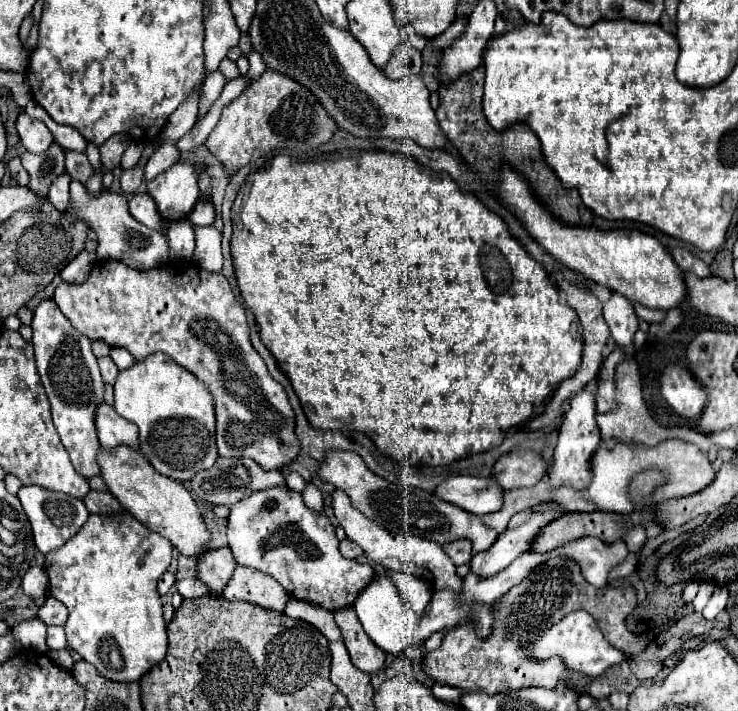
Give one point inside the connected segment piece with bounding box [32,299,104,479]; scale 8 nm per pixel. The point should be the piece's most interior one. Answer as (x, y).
(68, 369)

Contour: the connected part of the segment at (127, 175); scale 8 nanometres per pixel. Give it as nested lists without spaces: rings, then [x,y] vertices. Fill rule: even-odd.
[[[136,165],[132,169],[124,169],[122,175],[120,175],[120,185],[126,193],[136,193],[138,187],[142,185],[142,179],[144,179],[144,169],[142,165]]]

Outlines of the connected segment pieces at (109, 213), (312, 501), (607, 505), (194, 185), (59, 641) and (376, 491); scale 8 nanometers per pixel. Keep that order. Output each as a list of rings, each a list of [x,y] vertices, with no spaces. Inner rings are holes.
[[[72,183],[70,185],[70,203],[64,213],[78,221],[86,221],[86,225],[96,233],[96,237],[98,237],[96,259],[122,261],[140,271],[158,267],[168,261],[166,237],[162,233],[150,231],[148,227],[138,223],[128,211],[128,201],[118,193],[100,191],[98,195],[92,195],[86,191],[86,187],[82,183]]]
[[[306,483],[302,495],[310,509],[322,509],[322,493],[318,491],[318,487],[314,483]]]
[[[666,439],[658,443],[658,447],[622,447],[622,443],[618,443],[618,447],[610,447],[610,451],[598,445],[596,453],[590,457],[590,469],[592,469],[592,481],[580,493],[588,497],[596,505],[598,511],[612,511],[612,513],[622,513],[622,515],[628,515],[640,507],[640,503],[632,501],[630,483],[634,475],[642,471],[658,469],[666,475],[666,481],[650,493],[650,501],[644,503],[646,507],[654,503],[662,503],[666,499],[698,493],[706,485],[710,485],[710,481],[714,479],[714,467],[710,459],[696,445],[688,441],[680,441],[680,439]]]
[[[188,159],[172,165],[146,185],[146,191],[156,201],[162,219],[180,221],[192,213],[200,199],[198,179],[202,171],[206,171],[204,163]]]
[[[50,625],[48,627],[48,649],[64,649],[66,647],[66,633],[64,633],[64,627],[58,627],[58,625]]]
[[[326,451],[326,459],[320,463],[318,477],[324,483],[334,485],[336,489],[342,489],[350,497],[352,507],[356,507],[370,521],[376,521],[380,527],[384,527],[390,533],[410,533],[438,543],[448,543],[460,537],[468,537],[474,545],[474,553],[486,551],[498,537],[498,533],[494,529],[488,529],[478,515],[462,511],[460,507],[438,499],[428,491],[416,487],[402,489],[378,477],[366,467],[362,457],[354,451]]]

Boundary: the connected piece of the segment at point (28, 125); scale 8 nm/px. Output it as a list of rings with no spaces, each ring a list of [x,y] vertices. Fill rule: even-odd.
[[[20,113],[18,119],[16,119],[16,131],[20,135],[20,141],[22,145],[26,147],[26,151],[30,153],[42,153],[50,147],[50,143],[54,141],[48,127],[38,121],[38,119],[32,119],[30,115],[26,113]]]

